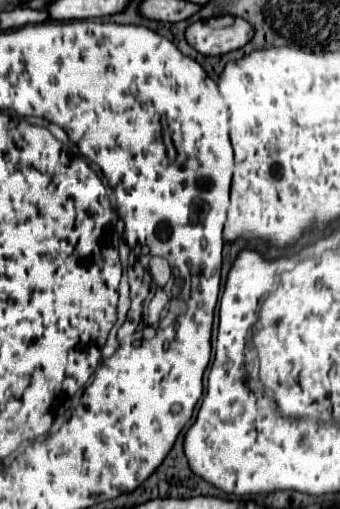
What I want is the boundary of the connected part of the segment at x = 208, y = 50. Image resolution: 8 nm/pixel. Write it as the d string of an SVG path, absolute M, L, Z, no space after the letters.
M236 19L232 27L210 29L202 21L196 21L186 29L186 41L202 55L224 55L228 51L244 47L254 37L254 25Z

